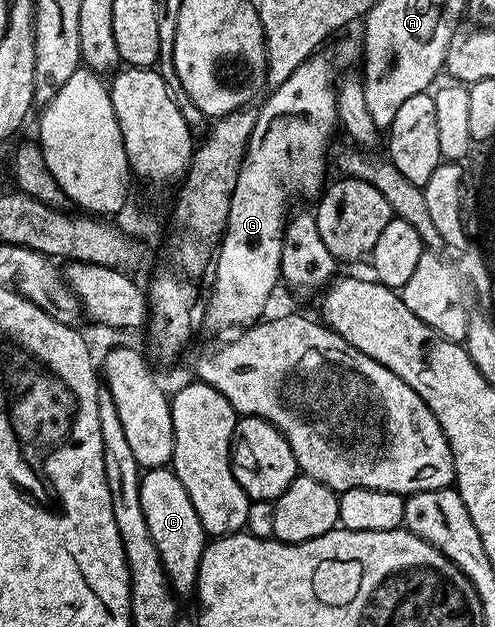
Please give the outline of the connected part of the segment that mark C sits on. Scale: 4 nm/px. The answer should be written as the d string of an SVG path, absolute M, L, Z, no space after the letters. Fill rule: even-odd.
M173 468L147 469L142 473L140 507L144 511L144 523L148 523L148 535L152 543L156 543L156 551L170 581L170 588L178 595L193 594L198 584L200 559L206 550L208 535L200 523L200 515L196 515L196 507L192 507L192 499L188 499L188 491L184 491L184 483L180 483Z

